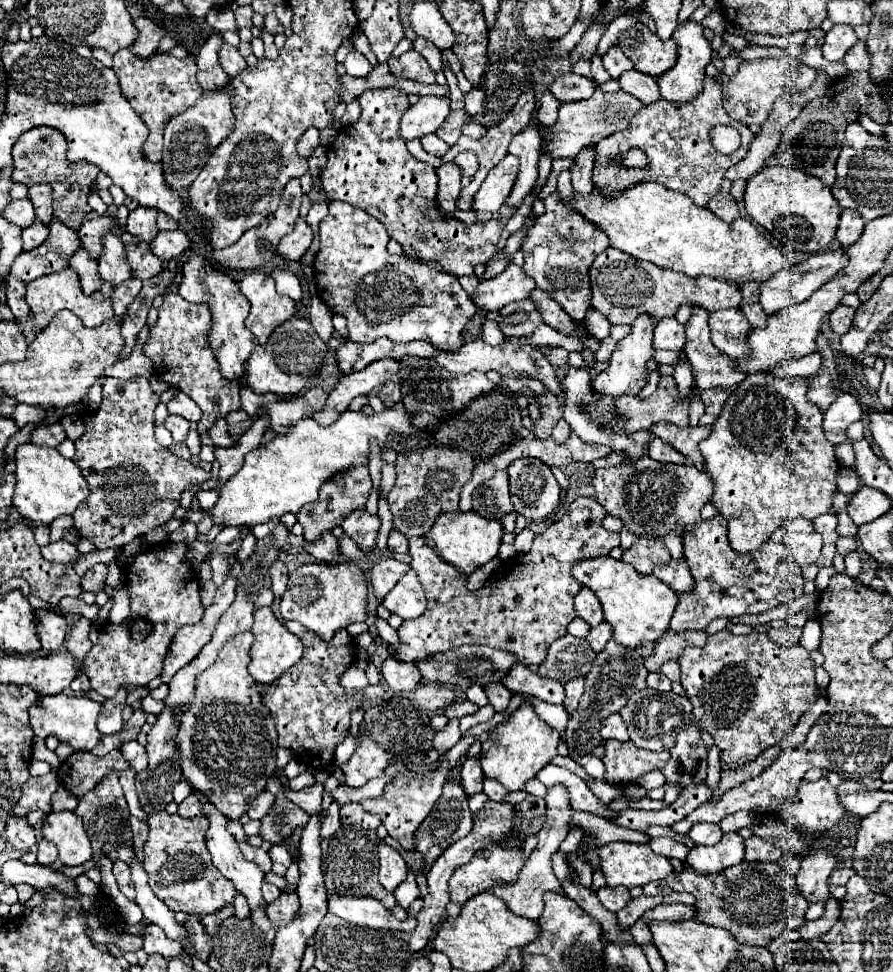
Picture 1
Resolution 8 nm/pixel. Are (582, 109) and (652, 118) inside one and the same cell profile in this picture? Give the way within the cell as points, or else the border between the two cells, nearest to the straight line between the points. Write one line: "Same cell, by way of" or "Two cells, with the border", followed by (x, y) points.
Two cells, with the border (594, 148), (600, 140), (606, 139), (616, 132), (627, 130), (632, 118), (639, 111), (645, 109), (647, 105)

